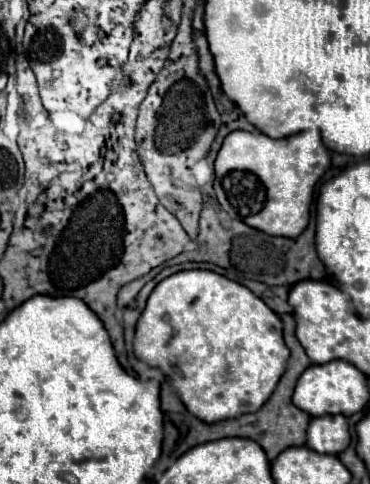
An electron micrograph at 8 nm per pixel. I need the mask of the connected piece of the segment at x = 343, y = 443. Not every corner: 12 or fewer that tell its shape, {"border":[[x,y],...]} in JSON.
{"border":[[346,416],[310,420],[306,446],[340,454],[350,444]]}

